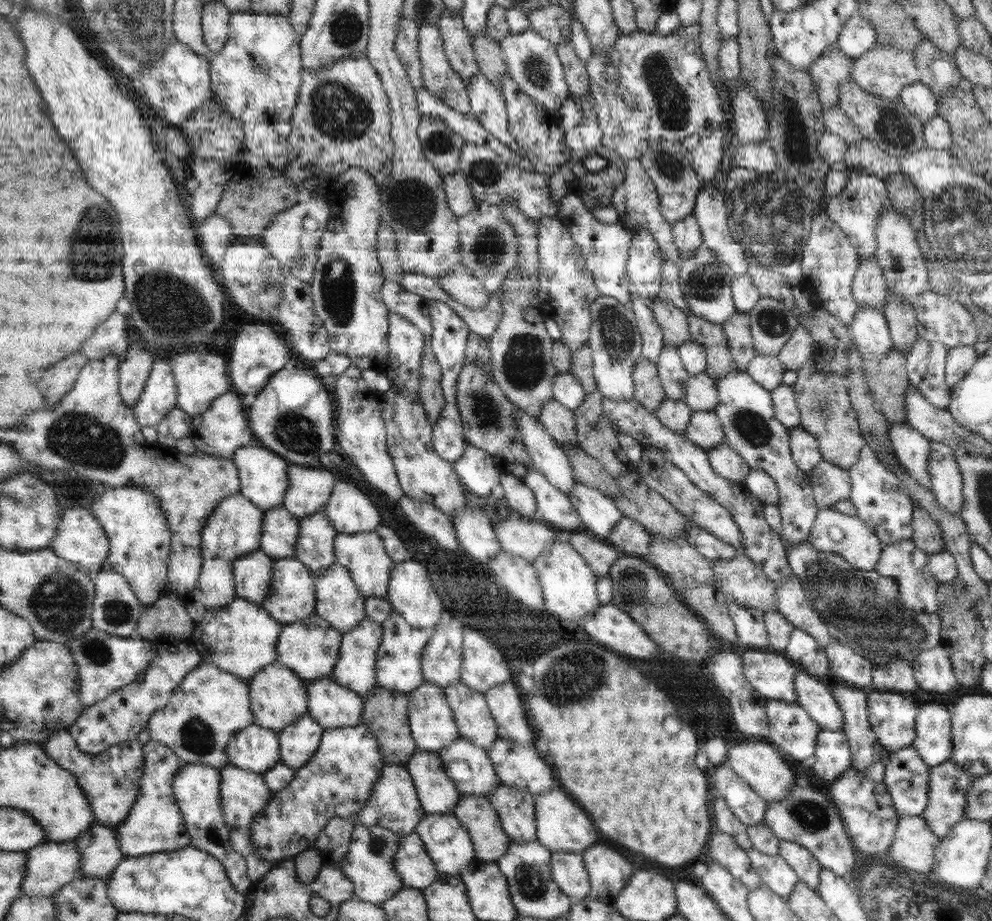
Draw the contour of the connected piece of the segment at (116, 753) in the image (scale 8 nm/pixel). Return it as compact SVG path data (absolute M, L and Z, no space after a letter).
M58 730L41 747L62 770L70 772L76 778L78 786L82 787L90 801L94 823L114 828L124 822L137 799L140 789L138 783L144 766L145 753L142 752L142 744L138 739L114 744L104 752L91 755L76 747L76 742L67 730Z

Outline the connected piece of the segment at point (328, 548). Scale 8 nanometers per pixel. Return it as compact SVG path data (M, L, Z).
M324 511L314 513L311 516L299 520L300 532L296 543L294 558L305 564L313 574L324 571L335 562L334 543L337 530L325 516Z

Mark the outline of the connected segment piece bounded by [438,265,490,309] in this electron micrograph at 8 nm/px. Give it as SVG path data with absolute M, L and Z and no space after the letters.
M463 265L450 269L450 273L438 280L444 292L462 306L473 309L486 307L490 297L486 294L483 284Z

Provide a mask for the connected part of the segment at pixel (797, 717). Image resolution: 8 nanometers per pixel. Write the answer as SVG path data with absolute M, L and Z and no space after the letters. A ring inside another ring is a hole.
M767 699L768 732L765 740L782 756L806 760L814 756L816 738L822 729L797 701Z

